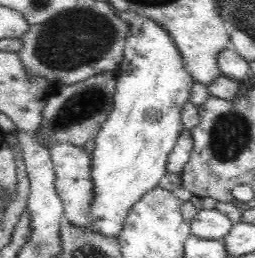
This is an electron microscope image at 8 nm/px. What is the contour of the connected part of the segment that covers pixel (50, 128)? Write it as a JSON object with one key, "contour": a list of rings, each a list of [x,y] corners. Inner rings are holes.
{"contour":[[[105,71],[75,85],[61,86],[55,94],[51,93],[51,97],[42,107],[39,127],[33,133],[34,138],[47,150],[59,143],[83,147],[84,143],[97,135],[100,125],[112,110],[116,78],[116,73]]]}

